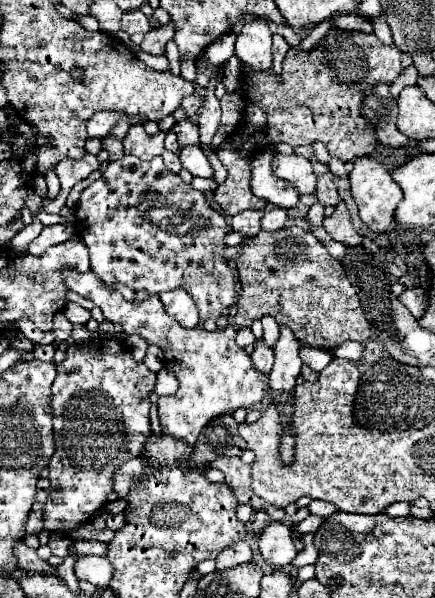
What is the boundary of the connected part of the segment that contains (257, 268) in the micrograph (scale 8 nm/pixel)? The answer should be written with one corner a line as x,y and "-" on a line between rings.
286,226
276,232
260,232
254,238
242,240
242,250
236,258
236,270
240,280
240,294
238,294
238,314
234,316
234,324
238,326
252,326
254,320
260,320
262,316
272,316
280,326
286,326
292,330
296,340
306,348
318,348
326,352
334,352
342,342
356,340
366,342
370,338
372,326
368,324
360,300
356,296
354,286
346,278
342,266
338,260
334,260
326,246
306,228
300,226

